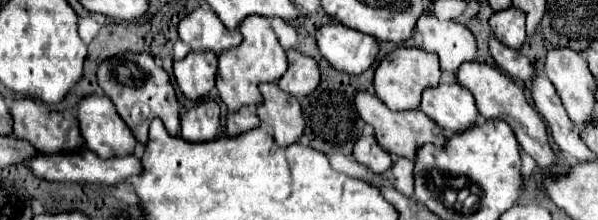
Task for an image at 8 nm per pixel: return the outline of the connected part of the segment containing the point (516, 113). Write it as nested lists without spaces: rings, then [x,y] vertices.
[[[471,63],[471,65],[463,65],[463,69],[459,69],[457,79],[459,79],[461,85],[465,85],[473,93],[473,97],[475,97],[475,101],[479,105],[479,113],[487,121],[501,119],[501,121],[509,123],[509,127],[513,129],[519,145],[523,147],[523,151],[527,155],[531,155],[535,159],[537,167],[551,169],[551,167],[557,165],[557,155],[555,155],[555,151],[549,145],[545,121],[527,103],[527,99],[523,95],[523,89],[509,75],[503,75],[497,67],[491,67],[491,65],[485,65],[485,63]]]

